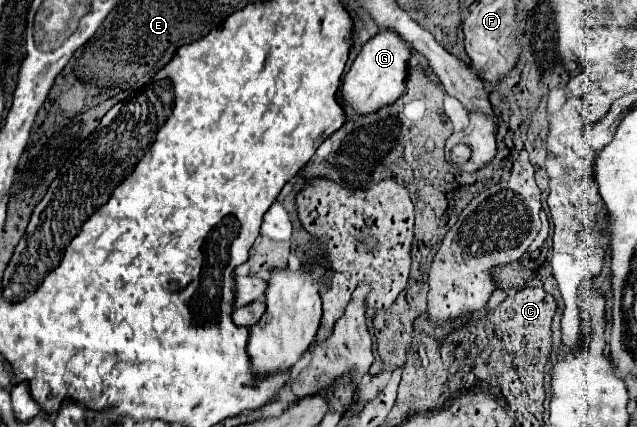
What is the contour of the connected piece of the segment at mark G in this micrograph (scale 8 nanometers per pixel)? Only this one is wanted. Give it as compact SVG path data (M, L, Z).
M379 30L371 40L363 44L359 56L351 64L341 86L343 100L349 102L357 114L371 114L377 112L381 106L395 102L405 90L411 54L413 48L401 36L397 36L397 32Z

